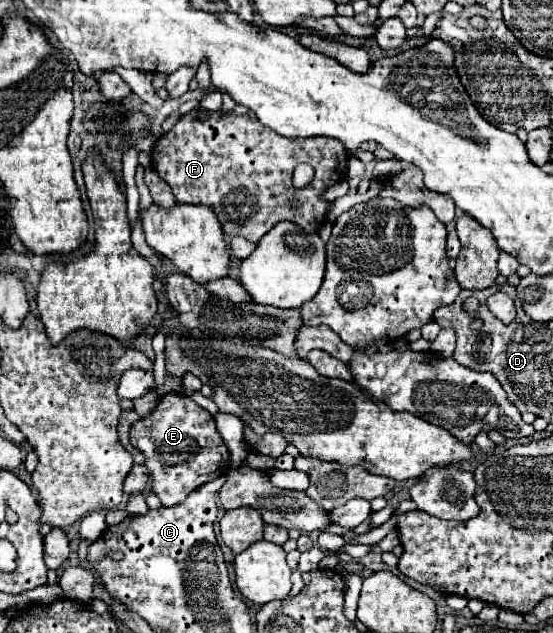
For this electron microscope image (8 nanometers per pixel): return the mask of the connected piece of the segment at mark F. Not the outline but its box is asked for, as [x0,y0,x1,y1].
[152,108,346,244]

